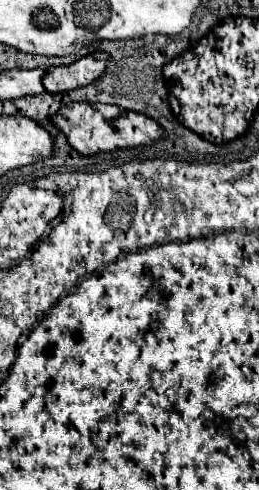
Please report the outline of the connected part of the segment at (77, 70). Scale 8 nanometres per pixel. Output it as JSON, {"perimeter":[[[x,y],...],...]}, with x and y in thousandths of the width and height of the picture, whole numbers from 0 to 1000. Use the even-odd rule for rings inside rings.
{"perimeter":[[[363,104],[301,124],[286,133],[239,133],[239,137],[185,137],[178,153],[162,157],[162,173],[193,190],[239,190],[270,182],[324,178],[378,161],[378,153],[402,149],[402,137],[417,129],[417,112],[402,104]]]}

